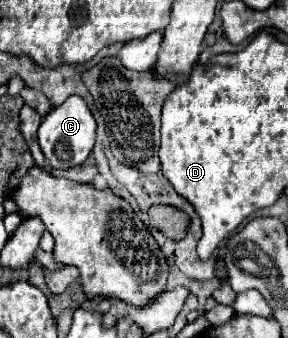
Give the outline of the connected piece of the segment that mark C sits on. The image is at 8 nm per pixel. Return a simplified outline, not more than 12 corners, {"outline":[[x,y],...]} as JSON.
{"outline":[[80,96],[38,128],[52,168],[80,166],[92,152],[96,120]]}

